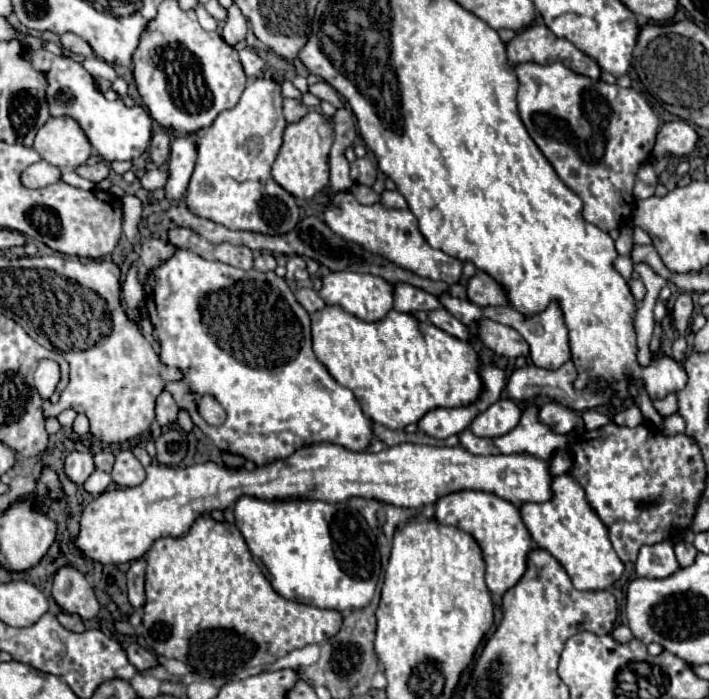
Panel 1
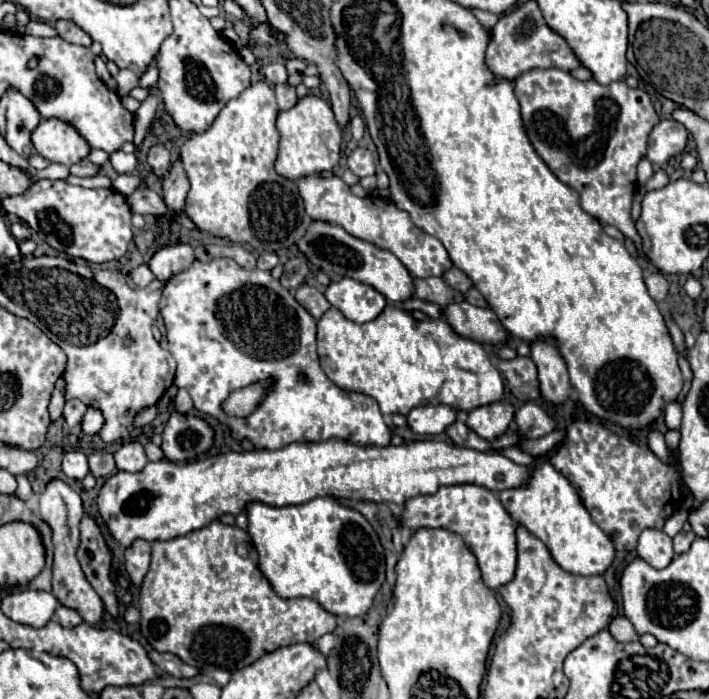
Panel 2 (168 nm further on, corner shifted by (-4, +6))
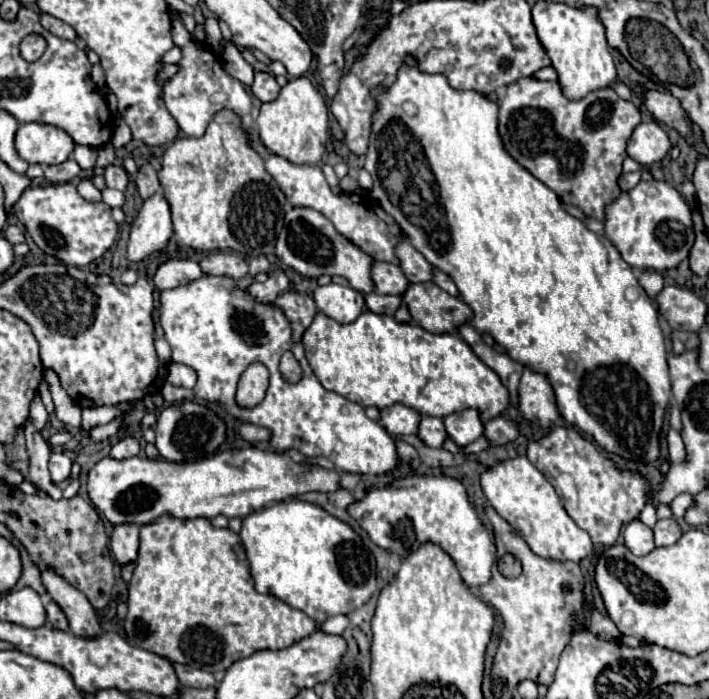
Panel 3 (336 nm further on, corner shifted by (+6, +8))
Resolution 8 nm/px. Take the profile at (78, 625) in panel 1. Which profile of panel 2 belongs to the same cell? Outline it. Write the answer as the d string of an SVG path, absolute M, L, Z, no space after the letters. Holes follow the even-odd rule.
M57 604L55 618L59 620L59 624L61 624L61 626L67 626L67 628L77 626L77 624L81 624L81 622L83 622L83 618L81 618L81 616L79 616L75 610L71 610L71 608L63 606L63 604Z

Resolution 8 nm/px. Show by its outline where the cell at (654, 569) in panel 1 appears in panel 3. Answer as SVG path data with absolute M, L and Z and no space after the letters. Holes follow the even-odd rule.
M631 520L629 524L625 524L623 542L635 556L645 556L655 548L653 530L645 526L641 520Z

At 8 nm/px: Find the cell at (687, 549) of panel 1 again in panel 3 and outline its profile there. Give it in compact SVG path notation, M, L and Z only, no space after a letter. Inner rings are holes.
M665 518L665 520L657 520L655 528L653 528L653 536L655 536L655 546L671 546L681 538L683 530L679 526L679 522L675 518Z

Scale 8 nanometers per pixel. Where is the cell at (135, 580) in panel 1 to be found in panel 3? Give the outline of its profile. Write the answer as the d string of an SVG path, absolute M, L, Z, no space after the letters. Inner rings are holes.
M115 524L111 534L111 552L119 564L127 564L137 558L139 550L139 526L137 524Z

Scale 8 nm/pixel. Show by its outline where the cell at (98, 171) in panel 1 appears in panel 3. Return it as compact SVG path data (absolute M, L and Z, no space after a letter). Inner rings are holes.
M69 158L57 166L45 166L45 180L51 184L63 184L63 182L71 182L81 172L83 170L79 168L79 164L73 158Z

